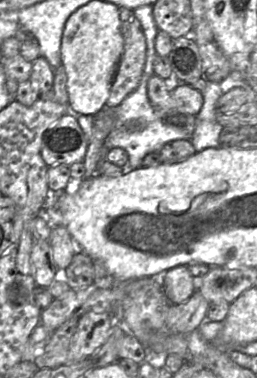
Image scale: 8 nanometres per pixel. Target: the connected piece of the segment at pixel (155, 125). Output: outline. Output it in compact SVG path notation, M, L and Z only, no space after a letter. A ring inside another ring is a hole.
M143 28L142 30L146 40L146 59L140 83L118 106L111 108L115 111L115 126L105 140L107 150L120 147L128 153L128 164L134 170L141 167L142 160L148 153L159 152L168 142L191 140L192 137L192 133L189 134L185 128L172 125L158 118L158 114L148 99L147 85L150 77L154 75L153 64L157 54L156 51L153 51L155 47L149 47L149 45L155 45L155 40L147 40L145 31Z

